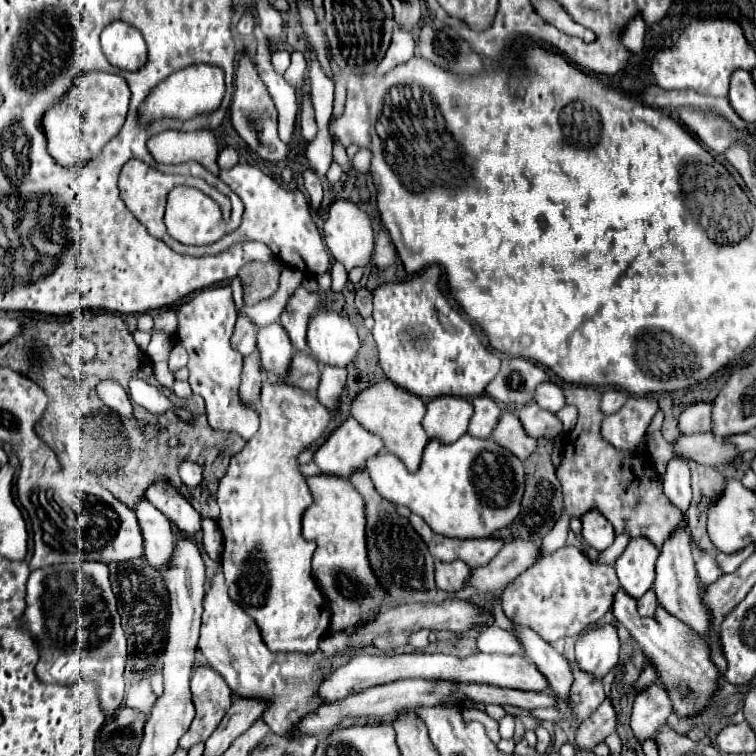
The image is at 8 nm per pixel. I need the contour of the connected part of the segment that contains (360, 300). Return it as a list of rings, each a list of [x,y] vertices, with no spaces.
[[[358,289],[356,291],[356,307],[358,307],[358,313],[364,319],[372,315],[372,293],[368,289]]]

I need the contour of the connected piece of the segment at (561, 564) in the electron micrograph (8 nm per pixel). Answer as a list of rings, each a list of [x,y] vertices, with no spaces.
[[[564,546],[550,557],[542,557],[530,571],[524,571],[508,585],[500,599],[502,611],[512,623],[536,631],[544,641],[558,641],[560,637],[580,635],[590,623],[596,623],[612,607],[612,597],[620,587],[612,565],[590,563],[576,547]]]

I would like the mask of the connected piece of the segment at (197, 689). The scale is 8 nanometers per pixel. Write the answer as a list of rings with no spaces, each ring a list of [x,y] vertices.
[[[192,679],[190,689],[196,717],[180,739],[182,749],[190,749],[194,743],[204,743],[232,703],[232,691],[224,679]]]

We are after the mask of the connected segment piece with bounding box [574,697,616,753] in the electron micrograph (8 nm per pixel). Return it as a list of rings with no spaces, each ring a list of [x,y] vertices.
[[[606,697],[600,707],[586,719],[582,725],[578,725],[576,731],[576,753],[586,751],[592,753],[592,749],[602,743],[610,733],[616,731],[616,711],[612,707],[612,699]]]

